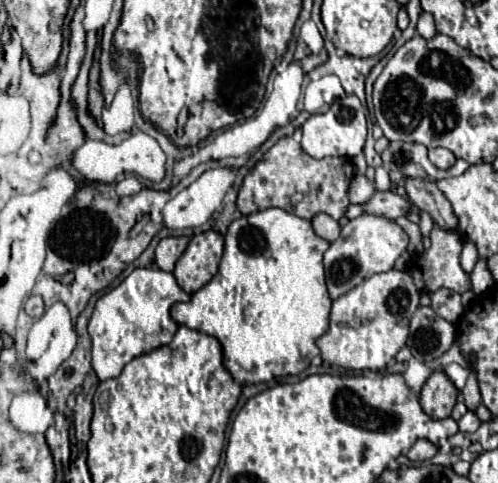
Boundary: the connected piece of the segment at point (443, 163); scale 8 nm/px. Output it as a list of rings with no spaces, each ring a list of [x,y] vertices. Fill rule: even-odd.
[[[435,147],[429,151],[429,161],[439,167],[439,169],[449,169],[453,163],[455,163],[455,155],[449,151],[449,149],[443,149],[443,147]]]

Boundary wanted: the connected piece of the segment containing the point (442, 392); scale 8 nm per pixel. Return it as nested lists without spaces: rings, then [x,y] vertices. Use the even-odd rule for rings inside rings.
[[[441,369],[433,371],[419,393],[421,409],[431,419],[445,419],[451,415],[455,401],[457,401],[455,385],[447,379],[447,375]]]

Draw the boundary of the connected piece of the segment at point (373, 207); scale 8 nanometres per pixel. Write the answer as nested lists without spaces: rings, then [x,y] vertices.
[[[383,191],[383,193],[375,193],[375,197],[367,205],[363,205],[363,207],[361,205],[349,205],[349,209],[347,209],[349,219],[359,217],[361,213],[373,213],[373,215],[397,219],[397,217],[405,217],[407,213],[421,215],[421,209],[417,205],[413,205],[407,197],[401,197],[399,193]]]

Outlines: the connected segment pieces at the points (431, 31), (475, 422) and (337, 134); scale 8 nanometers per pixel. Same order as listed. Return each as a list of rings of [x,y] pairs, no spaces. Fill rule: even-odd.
[[[421,13],[419,17],[419,23],[417,23],[417,33],[425,39],[431,39],[437,31],[435,31],[435,23],[433,23],[433,17],[429,13]]]
[[[467,411],[467,413],[461,417],[461,421],[459,421],[459,431],[463,431],[463,433],[473,433],[473,431],[479,429],[479,425],[481,425],[481,421],[477,419],[477,415],[471,413],[471,411]]]
[[[345,95],[343,99],[335,101],[327,113],[311,115],[303,123],[301,129],[303,129],[301,147],[307,155],[311,155],[315,159],[323,159],[323,157],[353,159],[355,155],[363,153],[363,145],[365,145],[365,137],[367,137],[367,117],[365,117],[359,97]]]

